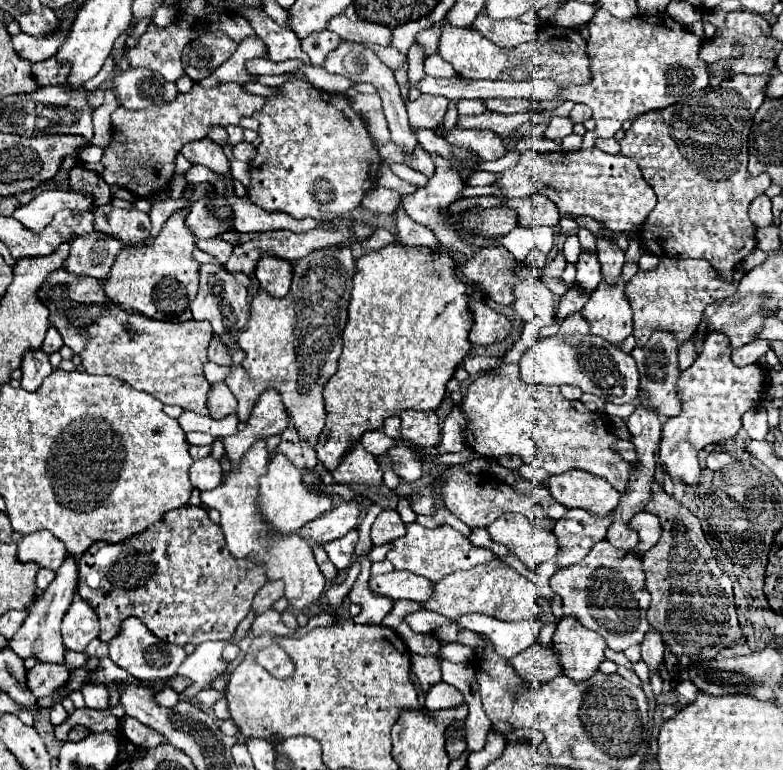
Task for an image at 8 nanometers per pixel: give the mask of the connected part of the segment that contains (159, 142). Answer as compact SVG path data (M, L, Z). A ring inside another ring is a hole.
M194 84L190 92L178 92L172 102L162 106L148 106L144 110L126 110L118 106L112 114L112 138L100 160L104 170L98 174L106 184L118 184L138 198L162 192L170 186L176 156L182 152L184 144L208 138L212 126L238 126L242 118L256 114L264 102L266 98L254 96L236 84L220 84L212 88Z

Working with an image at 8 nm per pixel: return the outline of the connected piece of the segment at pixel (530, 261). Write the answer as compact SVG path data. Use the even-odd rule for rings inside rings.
M533 250L527 256L526 263L531 267L537 268L539 271L542 271L548 263L547 256L539 250Z

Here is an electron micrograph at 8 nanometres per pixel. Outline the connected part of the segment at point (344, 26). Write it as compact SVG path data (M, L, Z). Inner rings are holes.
M344 14L336 16L328 30L336 32L340 38L350 40L350 42L370 42L370 44L378 44L378 46L390 46L392 44L392 30L388 26L382 24L374 24L374 22L352 22L348 18L344 18Z

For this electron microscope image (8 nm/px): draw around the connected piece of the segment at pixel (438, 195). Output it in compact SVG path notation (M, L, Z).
M430 154L430 156L432 156L432 160L434 160L434 164L436 164L434 176L428 180L428 184L426 184L424 188L420 188L418 192L414 192L412 196L400 196L400 202L398 202L398 204L404 208L404 212L406 212L414 222L418 222L418 224L430 228L430 230L436 234L436 238L438 238L440 244L444 244L444 246L448 246L448 248L452 248L452 250L458 250L460 254L464 254L464 256L468 258L468 256L472 256L472 254L476 252L476 246L468 244L468 240L464 238L464 234L462 234L458 228L454 228L454 226L456 226L456 218L444 212L452 202L460 200L458 194L460 194L462 188L464 188L464 180L462 180L462 176L460 176L454 168L450 168L450 162L448 162L448 160L444 160L444 158L436 156L436 154Z

